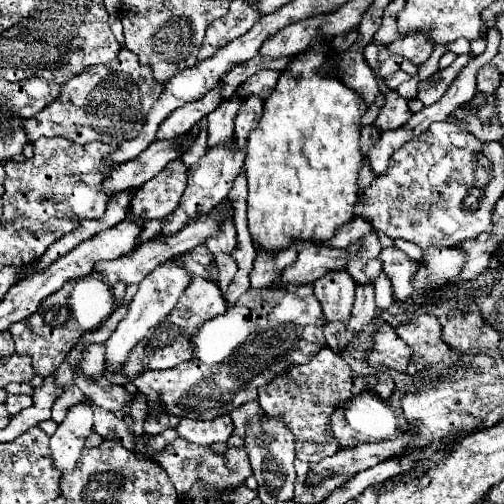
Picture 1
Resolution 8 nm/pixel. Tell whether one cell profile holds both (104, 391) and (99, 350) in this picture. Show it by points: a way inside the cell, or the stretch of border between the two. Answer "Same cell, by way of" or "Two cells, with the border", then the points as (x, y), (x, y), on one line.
Two cells, with the border (80, 366), (82, 376), (85, 376), (86, 380), (98, 382), (98, 380), (100, 380), (100, 378), (104, 376)

